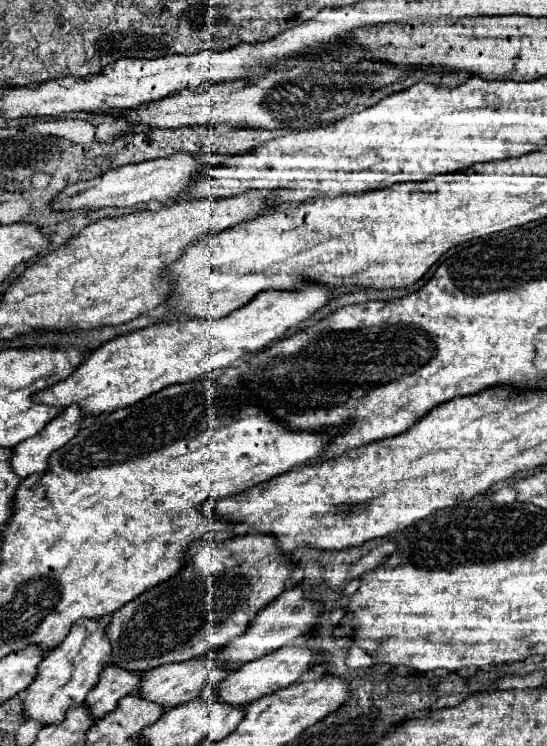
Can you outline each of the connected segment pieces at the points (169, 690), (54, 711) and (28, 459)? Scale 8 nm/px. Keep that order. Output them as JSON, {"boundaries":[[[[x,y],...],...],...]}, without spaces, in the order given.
{"boundaries":[[[[195,658],[195,660],[187,660],[187,662],[179,662],[179,664],[167,664],[167,666],[159,666],[155,670],[147,670],[147,674],[141,674],[141,684],[137,690],[137,696],[151,700],[163,708],[173,708],[179,704],[185,704],[189,700],[195,700],[199,696],[199,692],[209,686],[209,682],[219,682],[229,674],[229,668],[223,664],[207,664],[203,658]]],[[[77,620],[65,640],[49,650],[43,662],[37,668],[35,680],[21,692],[23,700],[23,716],[35,722],[57,724],[65,718],[65,712],[71,706],[83,704],[87,692],[97,684],[101,670],[107,666],[111,658],[111,646],[105,636],[105,630],[99,628],[97,620]]],[[[79,406],[63,408],[37,436],[19,442],[19,446],[13,446],[11,470],[19,478],[47,470],[47,458],[77,434],[81,420],[83,416]]]]}

